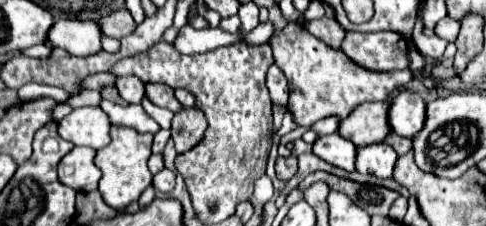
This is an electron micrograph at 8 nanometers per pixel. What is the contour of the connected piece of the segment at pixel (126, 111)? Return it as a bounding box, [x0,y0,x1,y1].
[100,99,160,133]

